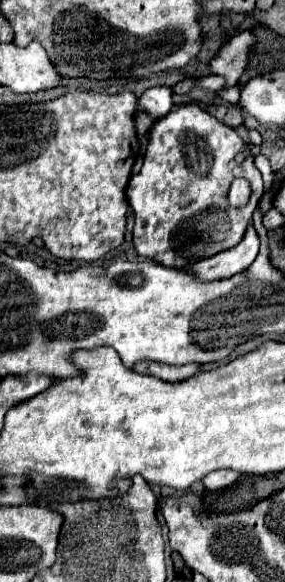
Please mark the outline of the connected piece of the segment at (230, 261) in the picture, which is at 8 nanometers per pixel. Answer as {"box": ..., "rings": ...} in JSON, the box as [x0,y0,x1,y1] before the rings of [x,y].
{"box":[185,223,259,281],"rings":[[[253,223],[249,225],[249,231],[245,231],[245,237],[241,243],[229,251],[221,251],[209,259],[203,259],[195,265],[189,265],[185,269],[191,269],[199,279],[213,281],[213,279],[227,279],[235,273],[241,273],[249,269],[249,265],[255,261],[259,253],[259,233],[255,231]]]}

